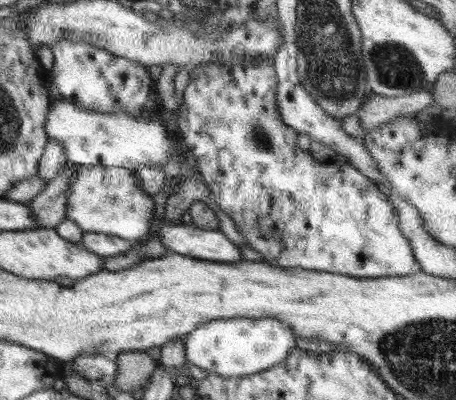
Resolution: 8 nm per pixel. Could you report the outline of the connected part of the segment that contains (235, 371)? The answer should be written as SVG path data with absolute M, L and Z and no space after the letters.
M269 316L210 320L183 337L185 359L189 365L227 378L255 375L286 361L293 348L298 348L297 340L299 336L294 334L290 324Z

